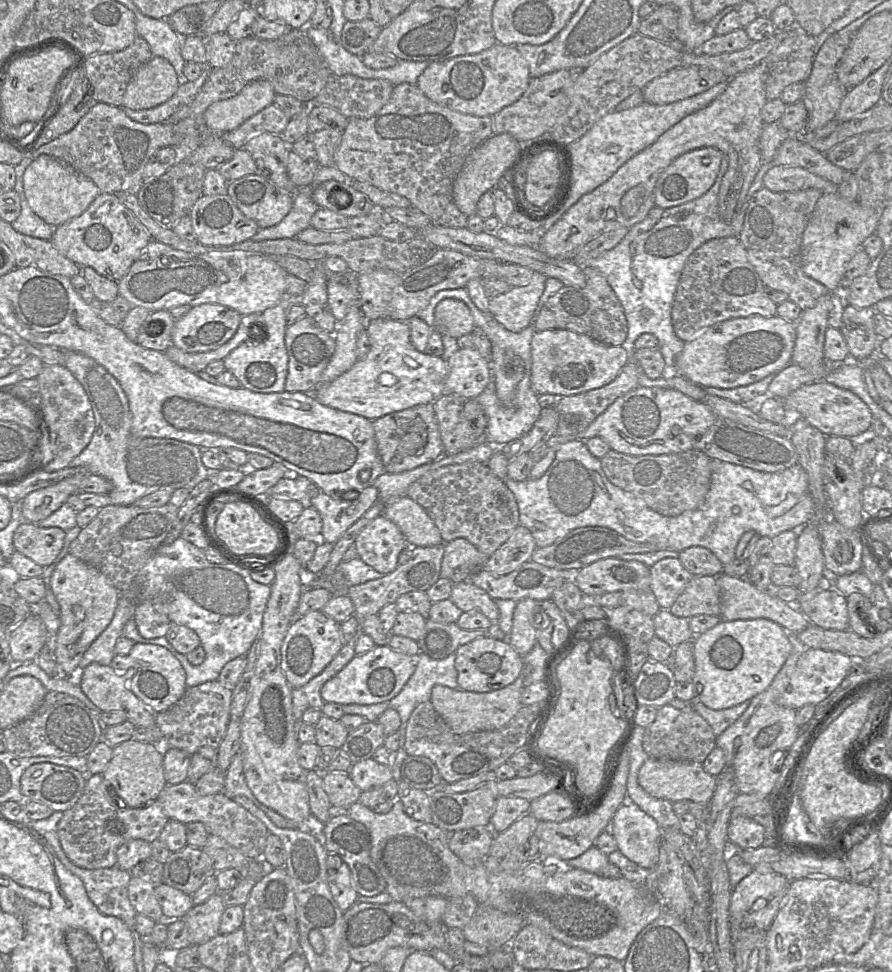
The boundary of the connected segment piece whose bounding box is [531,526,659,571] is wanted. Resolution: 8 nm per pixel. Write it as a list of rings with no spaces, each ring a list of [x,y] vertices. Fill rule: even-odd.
[[[581,527],[570,531],[563,538],[546,547],[537,547],[531,561],[565,571],[578,571],[600,559],[617,557],[623,554],[654,553],[658,546],[652,543],[637,543],[627,540],[618,532],[606,527]]]

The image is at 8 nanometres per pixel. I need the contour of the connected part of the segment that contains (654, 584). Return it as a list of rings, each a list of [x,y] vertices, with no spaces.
[[[665,558],[650,567],[650,589],[662,610],[670,610],[694,577],[678,558]]]

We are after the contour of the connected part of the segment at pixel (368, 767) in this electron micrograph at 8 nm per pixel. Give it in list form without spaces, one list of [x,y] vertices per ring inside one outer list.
[[[370,758],[353,764],[348,774],[361,791],[379,788],[393,779],[389,765]]]

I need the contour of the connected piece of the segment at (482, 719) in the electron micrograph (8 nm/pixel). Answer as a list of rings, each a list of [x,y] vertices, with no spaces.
[[[523,665],[517,679],[510,685],[490,692],[471,692],[435,685],[431,691],[430,701],[447,726],[456,734],[467,734],[478,731],[497,730],[509,723],[516,715],[521,704],[523,681],[529,676],[531,667]]]

